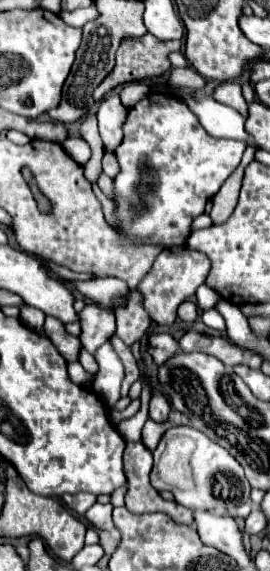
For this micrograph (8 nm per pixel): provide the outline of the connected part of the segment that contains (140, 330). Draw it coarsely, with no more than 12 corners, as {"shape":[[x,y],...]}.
{"shape":[[132,289],[128,305],[113,309],[116,335],[132,345],[146,333],[150,319]]}

